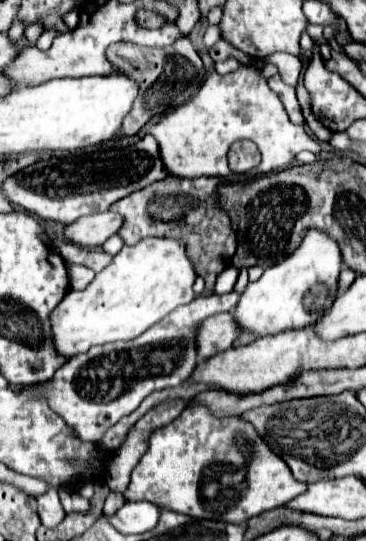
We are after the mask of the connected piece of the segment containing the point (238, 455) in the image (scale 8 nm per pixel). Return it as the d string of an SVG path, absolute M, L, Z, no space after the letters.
M190 400L190 404L174 422L150 434L148 450L142 454L140 462L132 470L132 480L124 497L129 501L150 500L164 510L186 514L192 518L246 522L248 518L254 518L266 510L284 506L288 500L296 498L304 490L306 484L292 478L286 462L268 448L264 438L250 422L242 420L240 416L216 418L208 406Z

